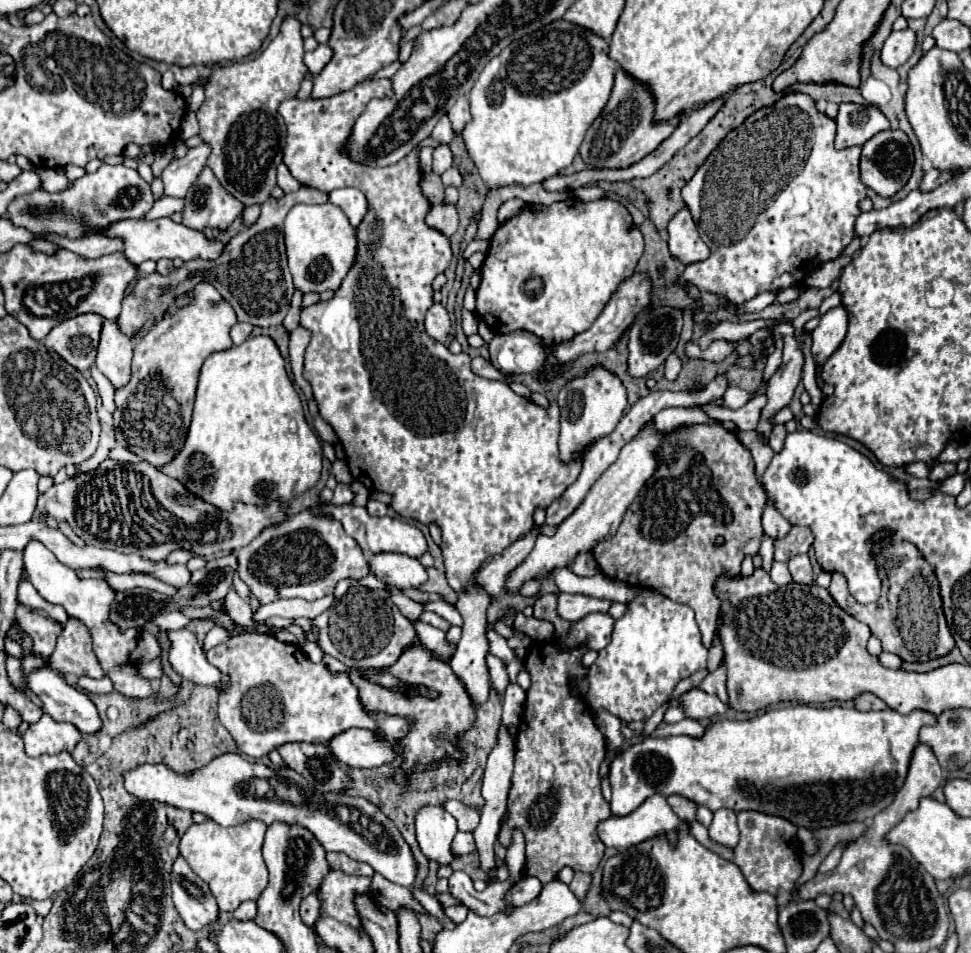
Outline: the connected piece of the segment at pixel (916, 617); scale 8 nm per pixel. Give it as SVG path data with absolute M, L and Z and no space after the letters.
M902 542L902 544L884 544L882 550L884 556L884 570L886 570L886 580L888 580L888 600L878 600L874 604L858 604L846 586L846 578L842 574L832 574L832 584L830 584L830 596L834 598L834 602L846 610L850 616L854 616L856 620L868 624L870 632L880 638L882 642L882 650L884 652L892 652L896 656L900 656L904 662L928 662L940 656L946 656L952 648L954 648L954 638L948 630L948 624L944 620L944 612L942 612L942 604L940 604L940 594L938 594L938 582L934 576L932 566L920 556L918 548L910 542Z

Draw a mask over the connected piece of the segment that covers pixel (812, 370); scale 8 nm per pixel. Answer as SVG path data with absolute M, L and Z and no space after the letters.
M805 330L805 335L803 338L805 363L802 372L802 383L805 390L809 392L811 403L818 406L823 401L822 391L816 384L816 364L811 353L812 339L810 336L808 336L807 330Z

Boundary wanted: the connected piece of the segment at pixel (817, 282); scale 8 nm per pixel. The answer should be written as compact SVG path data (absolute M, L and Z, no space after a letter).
M840 256L836 260L830 260L824 266L818 266L816 270L812 270L812 274L804 280L804 284L814 288L828 288L834 280L838 280L844 266L848 266L850 262L852 262L852 256Z

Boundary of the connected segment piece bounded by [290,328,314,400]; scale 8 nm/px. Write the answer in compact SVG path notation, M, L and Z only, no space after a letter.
M296 328L292 334L290 334L290 366L292 366L292 374L294 374L294 380L296 384L302 388L304 396L308 400L312 400L312 388L310 384L304 380L302 376L302 364L304 364L304 350L310 342L310 332L304 330L304 328Z

